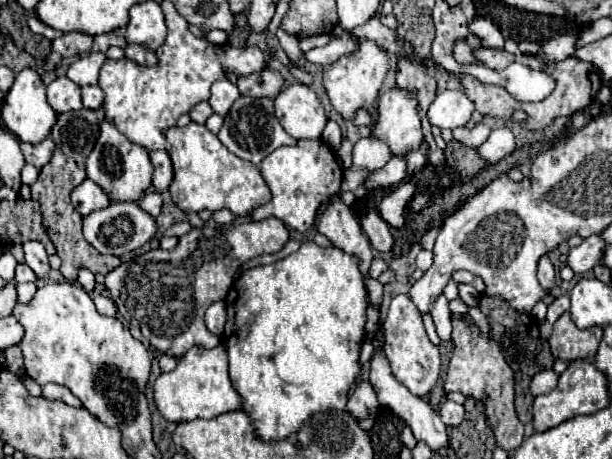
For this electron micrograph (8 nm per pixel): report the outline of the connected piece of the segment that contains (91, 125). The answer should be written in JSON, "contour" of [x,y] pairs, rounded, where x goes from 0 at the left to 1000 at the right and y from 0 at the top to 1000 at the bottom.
{"contour":[[[132,237],[132,242],[116,242],[116,246],[100,246],[93,255],[90,277],[83,281],[83,298],[93,312],[90,333],[83,351],[67,368],[64,390],[51,403],[51,434],[57,434],[67,447],[67,464],[74,481],[83,481],[83,503],[80,516],[93,542],[93,556],[100,560],[100,599],[109,612],[126,612],[126,595],[132,582],[149,586],[149,595],[165,595],[175,599],[188,582],[194,582],[194,560],[185,556],[165,556],[158,542],[152,542],[132,512],[132,481],[136,473],[129,468],[126,455],[116,447],[116,416],[123,403],[129,403],[142,381],[139,381],[139,346],[149,333],[158,298],[162,298],[162,246],[149,237]]]}

